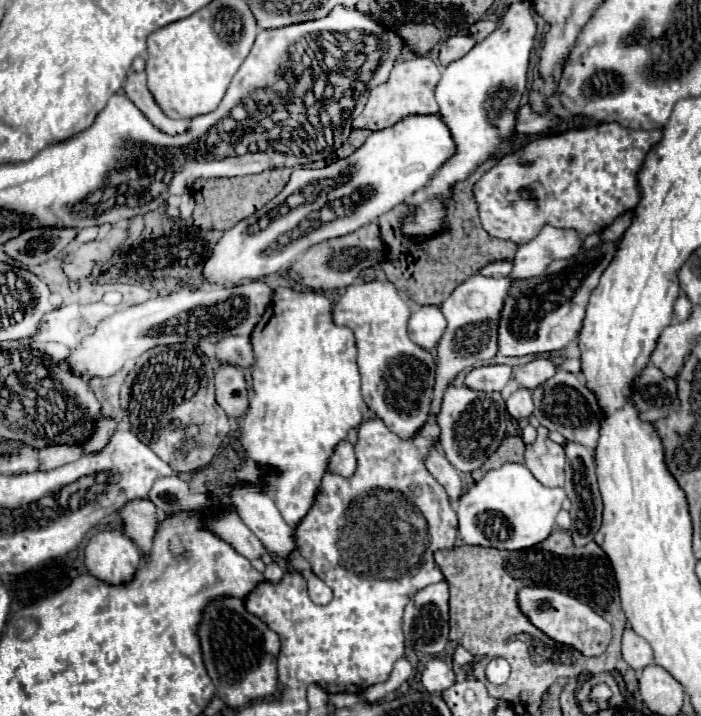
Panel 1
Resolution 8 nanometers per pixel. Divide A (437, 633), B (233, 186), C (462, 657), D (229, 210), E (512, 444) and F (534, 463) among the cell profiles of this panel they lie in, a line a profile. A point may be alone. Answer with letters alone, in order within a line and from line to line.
A
B D
C
E
F

